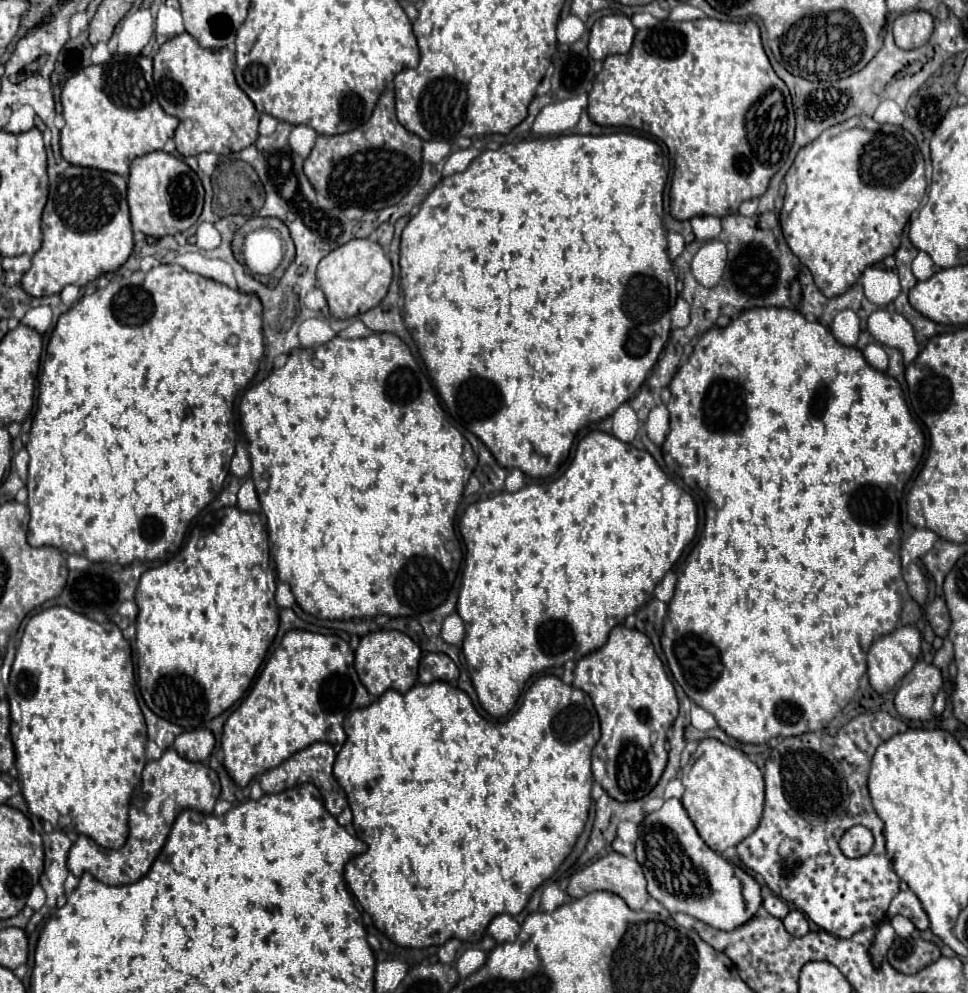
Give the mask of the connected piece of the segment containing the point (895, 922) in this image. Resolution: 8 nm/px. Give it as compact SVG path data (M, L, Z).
M895 915L891 919L891 925L893 925L893 929L895 929L895 933L899 937L909 937L915 931L915 925L907 917L903 917L903 915Z

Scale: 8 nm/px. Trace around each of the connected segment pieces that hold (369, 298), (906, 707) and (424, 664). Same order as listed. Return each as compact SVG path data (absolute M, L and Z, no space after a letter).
M351 239L343 247L331 251L321 259L317 267L319 289L325 293L329 311L337 319L349 319L361 315L381 303L391 285L391 259L385 255L383 247L371 239Z
M917 661L915 667L901 679L901 685L895 695L895 709L901 717L927 721L931 719L931 707L933 699L943 687L943 675L941 669Z
M429 653L419 663L419 683L427 685L433 681L455 681L459 677L457 665L445 653Z

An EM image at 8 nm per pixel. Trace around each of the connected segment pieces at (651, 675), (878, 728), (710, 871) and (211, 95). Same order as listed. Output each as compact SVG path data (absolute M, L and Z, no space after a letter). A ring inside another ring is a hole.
M617 625L599 651L577 661L573 685L589 693L601 721L601 739L591 757L595 783L621 803L647 797L667 767L667 731L679 713L675 687L653 643L645 633Z
M875 711L857 715L847 725L843 725L829 753L817 753L815 733L803 733L799 737L781 739L781 743L777 743L777 747L771 751L771 757L765 763L765 809L761 823L755 829L755 833L751 833L737 845L737 853L743 859L743 863L755 873L759 873L777 897L783 897L787 903L793 903L817 927L841 939L849 939L857 931L881 923L887 917L891 899L899 893L901 879L897 877L885 851L883 821L877 817L871 805L871 797L867 791L867 775L875 749L891 735L901 733L905 729L907 725L901 719L889 715L887 711ZM855 825L867 827L875 837L875 845L871 853L849 859L843 855L839 839L847 829Z
M667 799L659 811L643 819L639 825L637 861L645 871L649 895L669 913L691 915L715 929L733 931L745 925L763 903L761 885L741 867L705 845L679 799Z
M181 33L161 45L157 55L153 57L153 67L155 67L153 77L155 77L155 87L157 87L157 99L165 113L179 119L179 127L175 129L173 139L177 143L177 151L183 157L199 155L203 151L229 155L229 153L241 151L241 149L249 147L251 143L255 143L255 139L259 137L259 133L257 133L259 113L257 113L255 105L251 103L251 99L237 85L233 72L235 57L226 47L203 49L189 33Z

